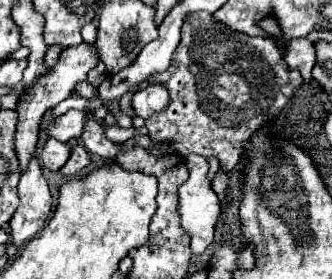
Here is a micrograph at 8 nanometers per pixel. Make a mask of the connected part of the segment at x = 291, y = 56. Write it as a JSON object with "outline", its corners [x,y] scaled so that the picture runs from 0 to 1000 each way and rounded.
{"outline":[[[895,136],[895,143],[864,143],[846,172],[852,215],[864,222],[864,237],[883,251],[895,244],[907,258],[907,272],[919,280],[919,294],[937,287],[937,244],[949,237],[949,172],[943,151]]]}

